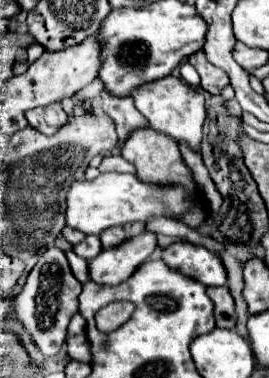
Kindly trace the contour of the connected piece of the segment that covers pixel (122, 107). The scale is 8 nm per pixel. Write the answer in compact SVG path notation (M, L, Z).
M101 92L103 98L103 110L113 118L117 126L117 138L119 146L139 128L147 128L147 120L143 114L137 112L133 100L115 100L115 96L107 96L107 92Z

